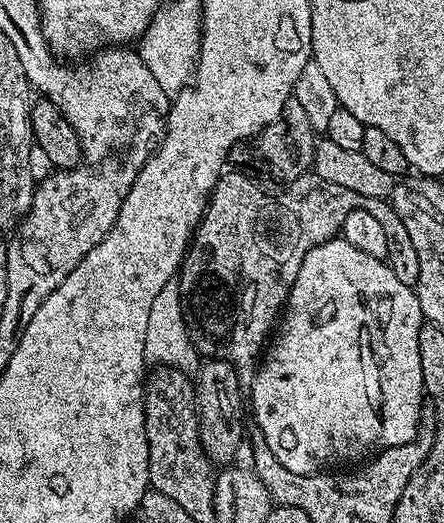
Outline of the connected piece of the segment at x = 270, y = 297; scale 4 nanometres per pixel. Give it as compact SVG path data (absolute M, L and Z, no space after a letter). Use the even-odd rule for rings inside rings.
M312 172L288 183L284 187L286 190L279 191L272 198L248 178L248 173L232 173L222 173L207 199L205 212L197 224L189 249L185 251L185 261L179 271L179 289L181 310L185 314L193 349L206 359L221 358L224 362L230 362L237 370L242 387L252 387L255 367L282 317L289 300L289 290L295 284L295 276L299 276L299 268L303 268L307 252L338 237L343 220L347 220L355 208L361 206L379 219L383 232L387 232L389 237L388 261L395 267L403 284L416 287L419 280L419 255L415 253L415 244L411 244L411 236L407 236L407 228L403 228L403 220L399 220L393 210L392 201L359 196L359 192L351 192L351 188L342 188L340 184L330 184L328 180L323 180L323 176Z

